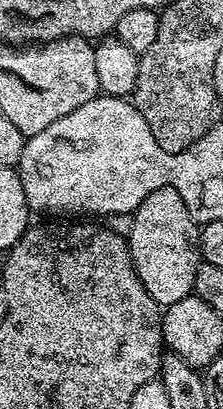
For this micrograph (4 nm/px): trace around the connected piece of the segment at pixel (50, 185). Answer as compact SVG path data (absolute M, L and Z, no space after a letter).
M107 94L97 95L94 99L84 103L82 107L78 107L76 111L72 111L70 115L64 115L62 119L50 124L45 131L40 131L38 135L27 138L18 162L18 172L23 183L23 193L26 195L29 208L34 211L36 209L50 211L52 215L96 215L92 213L130 215L145 201L147 195L169 184L173 171L172 154L163 151L162 147L159 146L157 139L154 138L154 133L150 131L149 124L146 123L146 119L142 118L141 113L137 111L135 104L127 98L109 97Z

